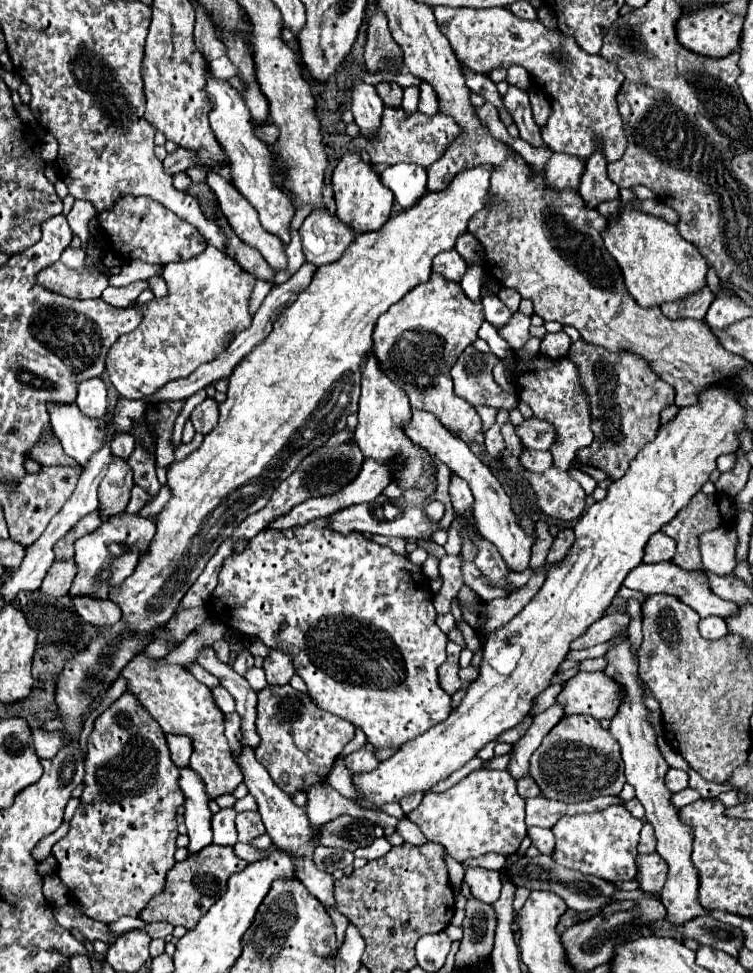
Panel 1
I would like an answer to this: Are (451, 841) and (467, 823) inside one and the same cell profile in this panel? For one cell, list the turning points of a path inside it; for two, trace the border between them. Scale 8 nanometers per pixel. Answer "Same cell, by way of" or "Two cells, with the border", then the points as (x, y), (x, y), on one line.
Same cell, by way of (456, 830)

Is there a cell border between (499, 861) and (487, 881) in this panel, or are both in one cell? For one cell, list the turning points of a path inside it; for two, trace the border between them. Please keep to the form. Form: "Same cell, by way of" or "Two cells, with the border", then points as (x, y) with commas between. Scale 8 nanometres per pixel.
Two cells, with the border (464, 867), (475, 865), (485, 867), (494, 871), (500, 871)

